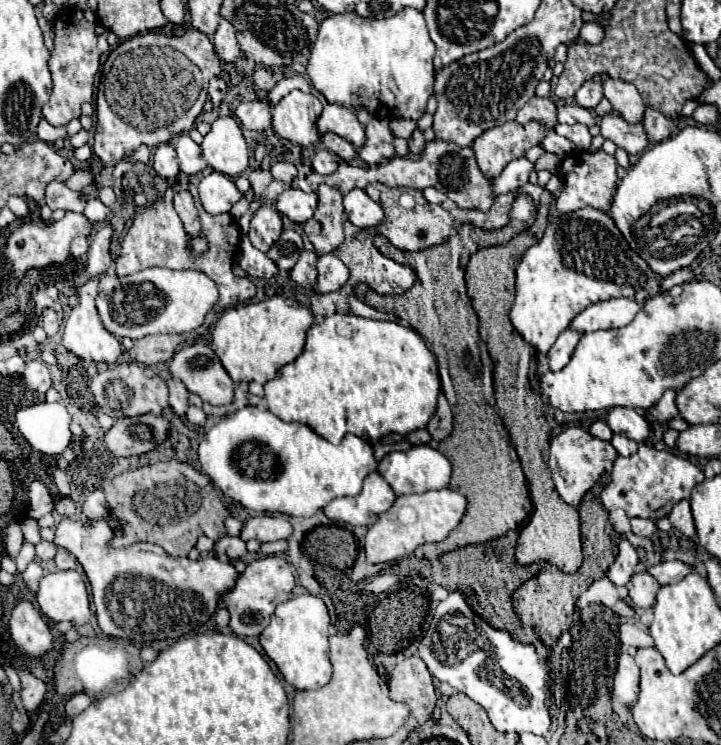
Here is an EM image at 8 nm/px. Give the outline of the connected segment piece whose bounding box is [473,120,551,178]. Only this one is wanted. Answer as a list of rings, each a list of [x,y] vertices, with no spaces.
[[[535,120],[529,124],[507,122],[487,130],[473,142],[481,172],[487,178],[497,178],[511,160],[523,158],[525,152],[533,146],[539,146],[549,132],[551,130],[545,124]]]

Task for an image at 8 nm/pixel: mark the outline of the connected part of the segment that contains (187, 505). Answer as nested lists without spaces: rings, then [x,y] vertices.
[[[167,460],[127,470],[117,474],[103,492],[107,496],[109,514],[119,520],[119,528],[111,540],[117,548],[135,542],[153,542],[169,556],[187,556],[201,534],[211,540],[225,536],[223,522],[229,518],[229,510],[223,506],[211,478],[189,464]]]

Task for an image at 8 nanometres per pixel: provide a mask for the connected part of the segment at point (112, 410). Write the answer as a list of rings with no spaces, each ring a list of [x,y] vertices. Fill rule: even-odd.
[[[123,362],[113,364],[107,370],[99,372],[91,382],[91,394],[95,398],[95,404],[109,414],[111,418],[123,418],[123,416],[141,416],[141,414],[155,414],[159,416],[163,410],[169,408],[169,394],[167,384],[163,378],[155,376],[149,378],[143,374],[143,368],[135,362]]]

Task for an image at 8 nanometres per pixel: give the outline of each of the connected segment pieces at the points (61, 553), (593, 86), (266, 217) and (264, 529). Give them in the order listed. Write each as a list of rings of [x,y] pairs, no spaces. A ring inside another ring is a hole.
[[[59,548],[55,558],[53,558],[53,564],[57,570],[69,570],[69,568],[77,568],[77,560],[73,554],[69,554],[65,548]]]
[[[595,80],[585,82],[585,84],[577,90],[577,94],[575,94],[577,104],[583,106],[583,108],[587,108],[587,110],[593,110],[593,108],[599,104],[601,98],[603,98],[603,84],[601,84],[601,82],[595,82]]]
[[[261,204],[251,218],[247,236],[257,250],[267,252],[271,244],[281,236],[281,214],[271,204]]]
[[[255,516],[241,530],[243,540],[257,538],[259,542],[273,542],[273,540],[287,540],[293,528],[289,520],[283,516]]]

